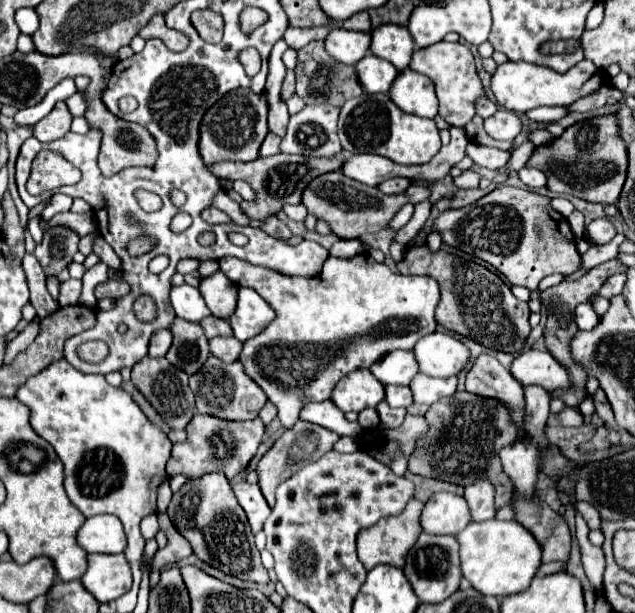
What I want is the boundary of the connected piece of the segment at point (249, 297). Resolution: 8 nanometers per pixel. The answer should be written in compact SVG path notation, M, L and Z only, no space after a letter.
M240 292L236 312L230 316L230 324L234 336L240 342L250 340L250 336L258 336L272 320L276 312L258 292Z

